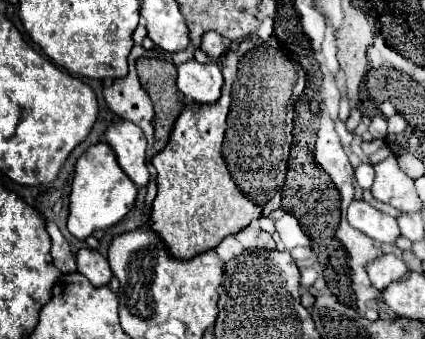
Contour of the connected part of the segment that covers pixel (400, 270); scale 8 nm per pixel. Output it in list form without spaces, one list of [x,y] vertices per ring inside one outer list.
[[[382,253],[382,255],[378,255],[378,259],[372,259],[366,265],[366,271],[370,275],[372,285],[382,291],[390,283],[400,279],[408,271],[408,265],[402,261],[402,257],[398,257],[394,253]]]

